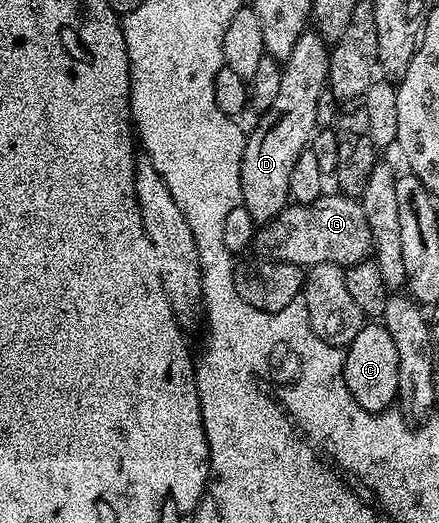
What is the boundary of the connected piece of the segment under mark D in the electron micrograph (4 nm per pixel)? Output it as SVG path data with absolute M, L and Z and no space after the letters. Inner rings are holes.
M307 31L296 39L296 47L292 47L292 55L288 55L282 65L282 78L280 79L280 92L267 113L261 114L258 126L246 138L242 166L236 175L240 186L240 201L246 206L248 215L256 223L265 223L280 215L291 200L288 179L292 176L292 167L296 167L296 159L300 159L303 149L309 146L316 132L316 101L320 93L328 88L326 76L330 66L330 49L317 31Z

